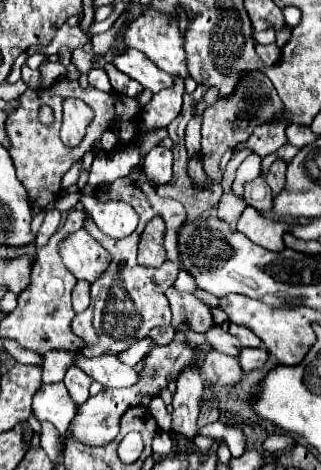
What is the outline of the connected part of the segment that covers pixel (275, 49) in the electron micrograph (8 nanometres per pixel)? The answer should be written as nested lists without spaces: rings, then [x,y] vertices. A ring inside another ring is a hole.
[[[276,43],[269,45],[257,44],[255,49],[265,67],[272,66],[281,57],[281,49],[276,45]]]

